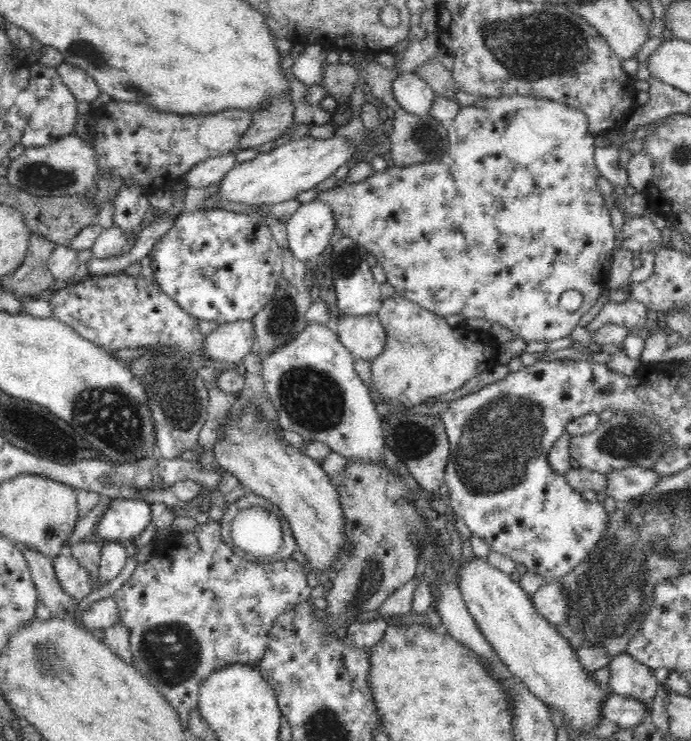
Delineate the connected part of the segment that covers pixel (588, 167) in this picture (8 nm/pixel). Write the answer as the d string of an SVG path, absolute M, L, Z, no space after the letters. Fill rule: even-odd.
M511 95L511 96L500 96L496 97L485 97L478 98L478 100L471 106L466 106L461 108L458 112L457 118L454 118L454 121L446 124L448 131L448 148L446 152L438 158L438 160L434 160L434 162L420 162L418 164L400 167L395 165L390 168L387 167L384 172L374 172L367 180L363 182L356 183L346 183L342 182L341 185L337 186L334 189L326 190L326 192L321 192L316 199L322 203L326 203L326 205L330 206L330 209L334 211L334 219L336 219L336 224L338 228L338 232L341 236L351 238L354 242L361 244L368 250L369 254L375 256L377 260L377 264L380 265L387 272L387 282L389 282L393 287L395 292L403 296L404 298L408 298L412 302L419 304L422 308L429 310L430 312L436 313L438 316L444 317L448 316L448 314L460 314L460 316L464 316L464 318L484 318L484 320L488 321L491 325L496 323L502 325L504 328L510 330L514 334L514 337L521 338L525 340L527 343L529 342L552 342L552 340L558 340L559 338L566 338L570 336L570 333L579 326L579 320L598 302L598 298L602 296L602 292L607 290L608 287L608 278L610 276L610 268L612 268L612 258L614 250L614 244L616 244L616 236L614 235L614 226L612 225L612 218L610 217L610 209L606 202L604 201L604 197L602 192L598 190L598 182L597 180L601 177L601 172L598 171L598 167L596 167L595 158L594 158L594 150L596 150L596 146L599 141L595 135L590 133L588 118L586 114L582 110L575 110L566 104L562 104L560 102L555 102L554 100L549 100L545 98L536 98L535 96L528 95ZM566 290L578 290L578 292L582 292L582 296L584 296L584 300L582 300L582 306L576 310L576 312L564 312L564 310L558 310L558 300L560 300L560 294L562 292L566 292Z

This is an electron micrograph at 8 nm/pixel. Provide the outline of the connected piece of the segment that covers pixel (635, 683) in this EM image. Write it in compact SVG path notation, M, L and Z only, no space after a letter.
M622 653L611 660L609 670L609 686L614 693L644 703L650 702L656 696L660 684L655 673L630 654Z

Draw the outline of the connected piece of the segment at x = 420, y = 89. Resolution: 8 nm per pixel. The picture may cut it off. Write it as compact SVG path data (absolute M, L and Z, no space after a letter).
M416 73L398 76L393 83L393 94L403 110L417 116L427 116L436 98L432 88Z

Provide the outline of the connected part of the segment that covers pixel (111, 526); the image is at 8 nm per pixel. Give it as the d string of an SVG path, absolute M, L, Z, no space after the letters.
M113 499L94 531L106 542L128 544L153 522L150 505L149 502L134 499Z

